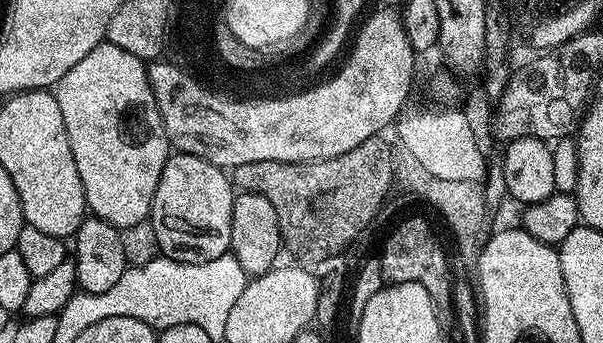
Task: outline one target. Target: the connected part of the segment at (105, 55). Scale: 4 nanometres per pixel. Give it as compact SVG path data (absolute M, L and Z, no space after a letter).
M104 40L61 76L53 93L77 160L88 211L120 228L148 221L169 147L144 59Z

